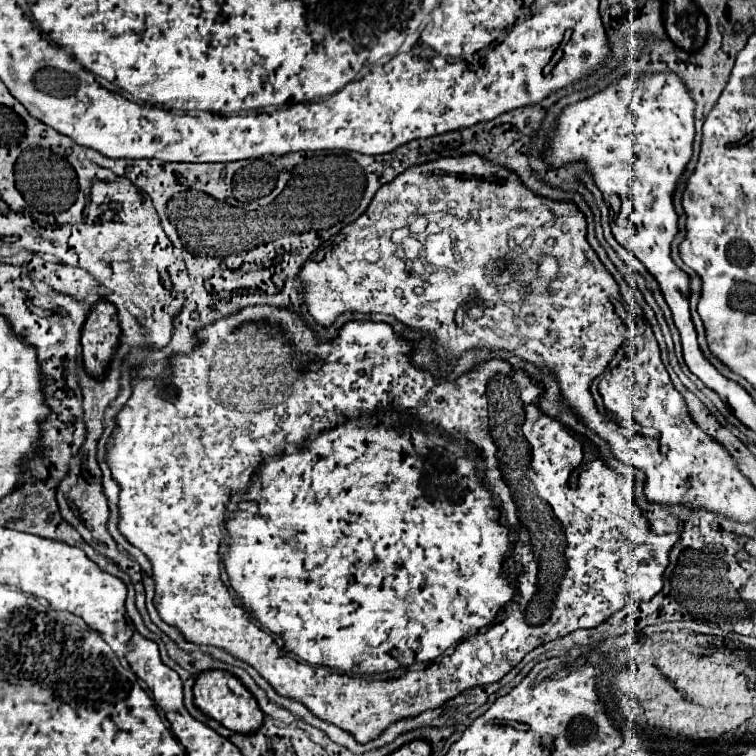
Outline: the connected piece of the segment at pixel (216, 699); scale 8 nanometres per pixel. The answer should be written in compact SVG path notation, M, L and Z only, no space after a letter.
M206 671L196 677L194 705L204 715L216 719L218 723L222 723L226 729L232 729L234 733L254 733L258 727L262 727L264 721L264 713L260 711L252 693L234 675L226 671Z

